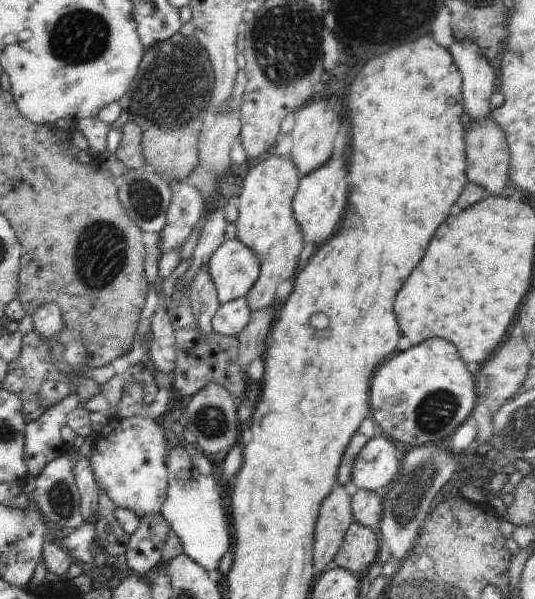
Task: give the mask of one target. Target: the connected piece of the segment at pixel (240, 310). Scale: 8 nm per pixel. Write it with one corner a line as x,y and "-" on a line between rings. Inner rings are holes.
246,297
222,304
211,321
213,331
223,336
236,336
250,323

